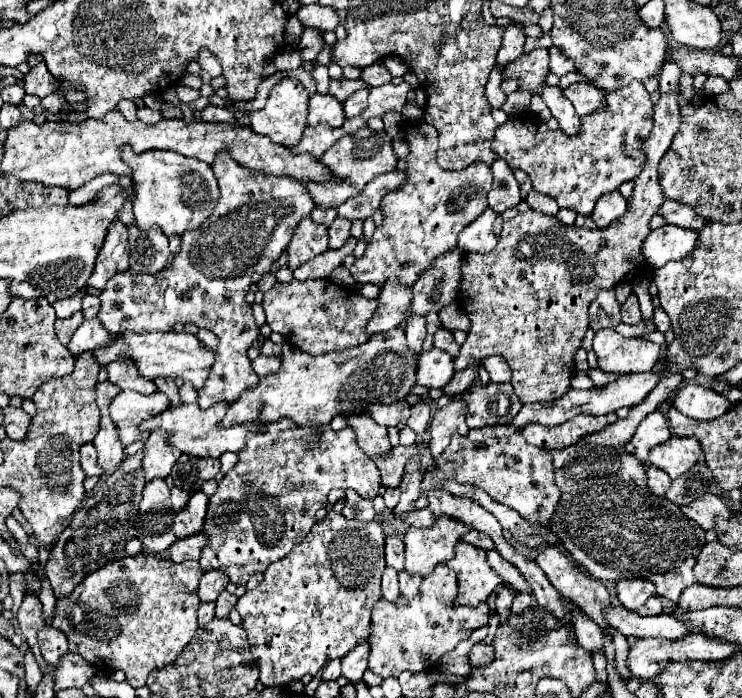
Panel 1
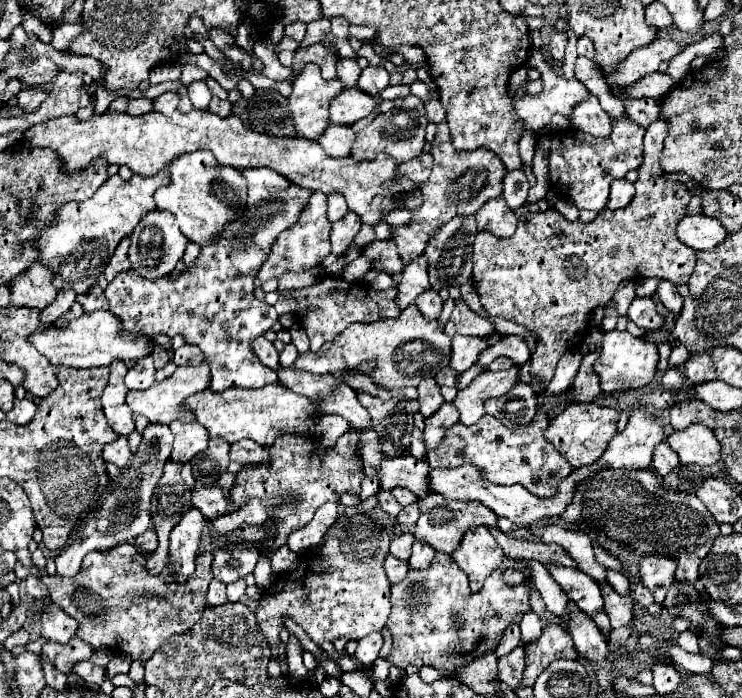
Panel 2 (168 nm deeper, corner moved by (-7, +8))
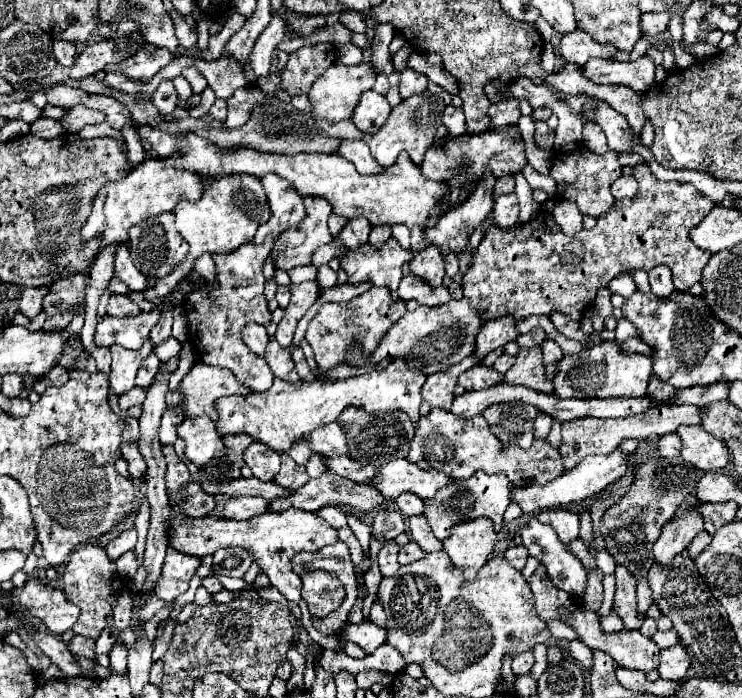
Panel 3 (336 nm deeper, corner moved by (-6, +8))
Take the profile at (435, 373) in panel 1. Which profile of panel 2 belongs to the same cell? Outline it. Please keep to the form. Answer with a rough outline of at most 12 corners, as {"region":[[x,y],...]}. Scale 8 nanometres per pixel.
{"region":[[453,336],[449,368],[465,372],[489,346],[487,338]]}

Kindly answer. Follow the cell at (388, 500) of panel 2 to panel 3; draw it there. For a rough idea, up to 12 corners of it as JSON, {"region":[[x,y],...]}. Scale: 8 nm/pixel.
{"region":[[324,472],[300,490],[274,498],[270,512],[372,512],[384,502],[374,488]]}

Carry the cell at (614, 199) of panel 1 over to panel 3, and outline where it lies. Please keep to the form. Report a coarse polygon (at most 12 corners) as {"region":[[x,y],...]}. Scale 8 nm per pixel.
{"region":[[620,176],[612,184],[616,200],[634,198],[638,182],[634,176]]}

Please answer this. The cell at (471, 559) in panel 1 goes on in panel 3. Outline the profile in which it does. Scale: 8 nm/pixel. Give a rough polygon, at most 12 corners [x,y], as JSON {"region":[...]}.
{"region":[[490,520],[452,528],[444,550],[472,582],[490,560],[496,532]]}

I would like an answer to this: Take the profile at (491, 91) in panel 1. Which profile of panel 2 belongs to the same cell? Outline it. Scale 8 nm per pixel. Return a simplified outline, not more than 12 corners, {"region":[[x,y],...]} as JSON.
{"region":[[537,50],[543,92],[517,100],[507,91],[525,128],[547,128],[551,116],[571,120],[589,92],[567,80]]}

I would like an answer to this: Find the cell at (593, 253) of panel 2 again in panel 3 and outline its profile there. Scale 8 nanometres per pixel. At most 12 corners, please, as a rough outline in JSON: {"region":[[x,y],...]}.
{"region":[[636,166],[640,190],[568,236],[550,214],[488,226],[462,278],[485,322],[580,322],[622,272],[686,292],[712,208]]}

